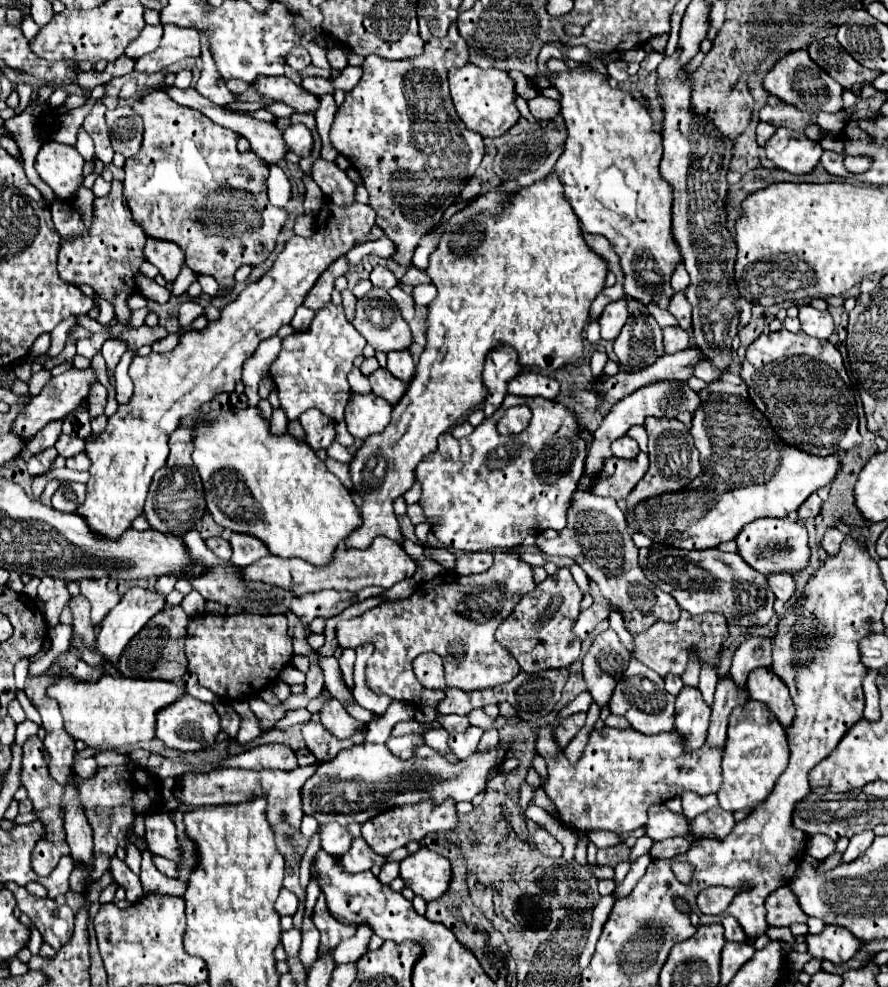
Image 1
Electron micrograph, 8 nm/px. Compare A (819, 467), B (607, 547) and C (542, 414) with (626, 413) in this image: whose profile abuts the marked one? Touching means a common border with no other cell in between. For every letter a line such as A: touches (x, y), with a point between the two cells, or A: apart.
A: touches (698, 403)
B: touches (582, 492)
C: touches (583, 469)

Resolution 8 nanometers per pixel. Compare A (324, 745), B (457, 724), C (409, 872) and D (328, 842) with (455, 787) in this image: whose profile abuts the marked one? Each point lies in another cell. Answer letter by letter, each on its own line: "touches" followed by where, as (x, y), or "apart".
A: touches (340, 751)
B: apart
C: apart
D: touches (333, 822)

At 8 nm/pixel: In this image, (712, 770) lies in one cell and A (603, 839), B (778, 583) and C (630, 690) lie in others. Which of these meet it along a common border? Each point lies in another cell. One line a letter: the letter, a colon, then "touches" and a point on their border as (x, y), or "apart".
A: touches (604, 830)
B: apart
C: touches (648, 733)

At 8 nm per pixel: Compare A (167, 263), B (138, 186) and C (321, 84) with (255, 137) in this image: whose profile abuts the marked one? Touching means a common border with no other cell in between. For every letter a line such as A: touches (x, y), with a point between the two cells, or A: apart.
A: apart
B: touches (200, 111)
C: apart

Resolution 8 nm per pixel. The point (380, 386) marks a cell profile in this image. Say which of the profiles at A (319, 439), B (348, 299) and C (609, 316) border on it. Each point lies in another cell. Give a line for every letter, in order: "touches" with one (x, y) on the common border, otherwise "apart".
A: apart
B: apart
C: apart

